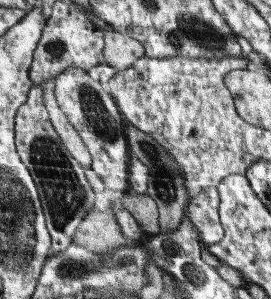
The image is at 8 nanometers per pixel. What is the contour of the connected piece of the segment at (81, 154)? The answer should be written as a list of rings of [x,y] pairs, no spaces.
[[[50,78],[42,84],[45,89],[44,101],[49,109],[49,116],[54,124],[55,130],[60,134],[61,140],[65,146],[71,151],[71,154],[83,165],[84,168],[91,168],[89,164],[91,154],[89,154],[88,146],[83,142],[83,138],[79,136],[79,132],[75,130],[73,123],[67,120],[67,116],[63,114],[57,100],[55,100],[55,81]]]

